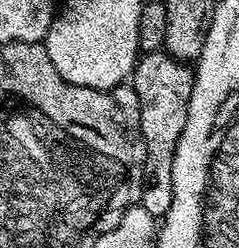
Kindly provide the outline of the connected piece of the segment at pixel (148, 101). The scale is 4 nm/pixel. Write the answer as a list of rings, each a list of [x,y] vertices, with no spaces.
[[[163,49],[145,51],[132,70],[130,86],[134,93],[138,93],[142,137],[146,141],[144,188],[139,206],[144,207],[146,213],[163,217],[172,204],[174,149],[178,145],[178,137],[182,137],[182,129],[186,129],[186,113],[190,109],[190,93],[194,89],[194,71],[189,64],[175,59]]]

